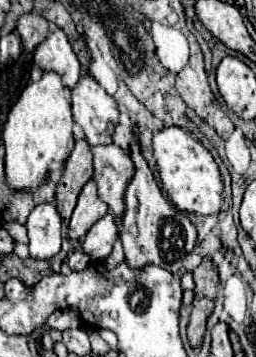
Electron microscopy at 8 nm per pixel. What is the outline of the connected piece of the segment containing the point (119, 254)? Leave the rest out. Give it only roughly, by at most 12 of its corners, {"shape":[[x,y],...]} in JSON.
{"shape":[[118,239],[114,243],[114,251],[106,259],[108,269],[112,265],[120,265],[124,259],[122,241]]}

